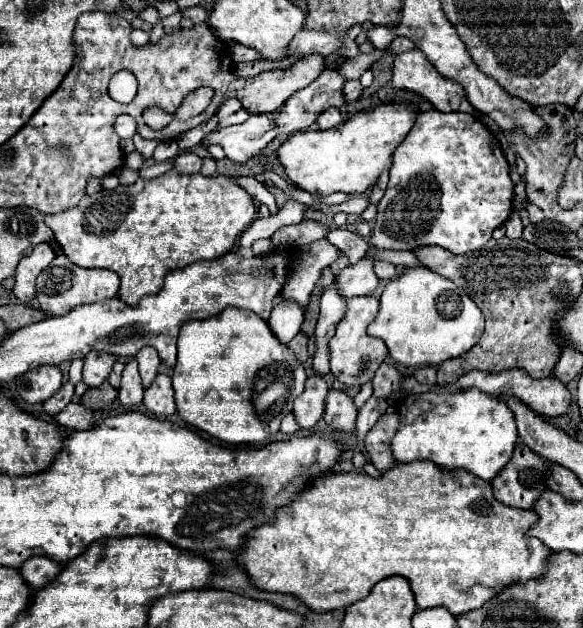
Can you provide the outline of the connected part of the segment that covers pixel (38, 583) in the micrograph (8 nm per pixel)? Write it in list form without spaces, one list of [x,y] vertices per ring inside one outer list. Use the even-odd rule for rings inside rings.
[[[45,556],[31,558],[21,566],[21,574],[25,576],[25,582],[31,584],[31,588],[35,590],[41,590],[45,584],[49,584],[49,580],[57,576],[57,572],[61,572],[61,566]]]

